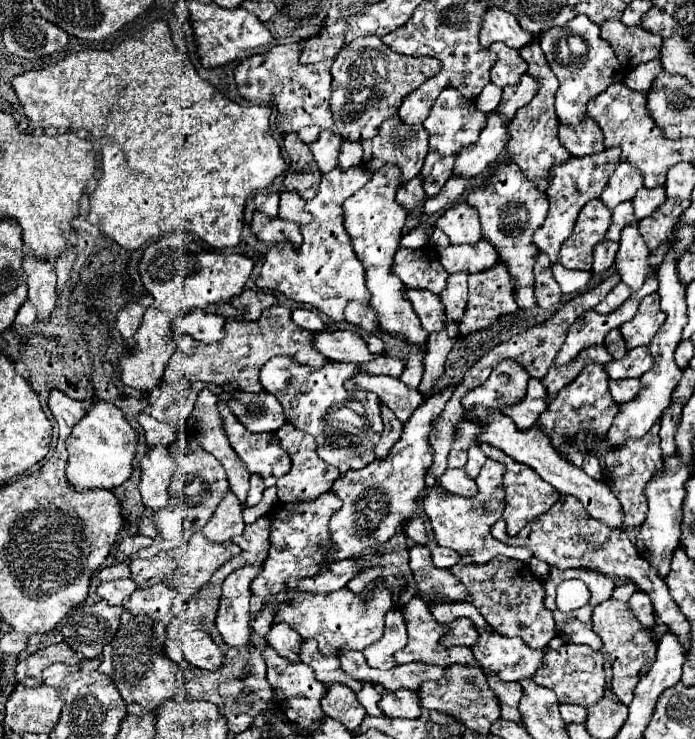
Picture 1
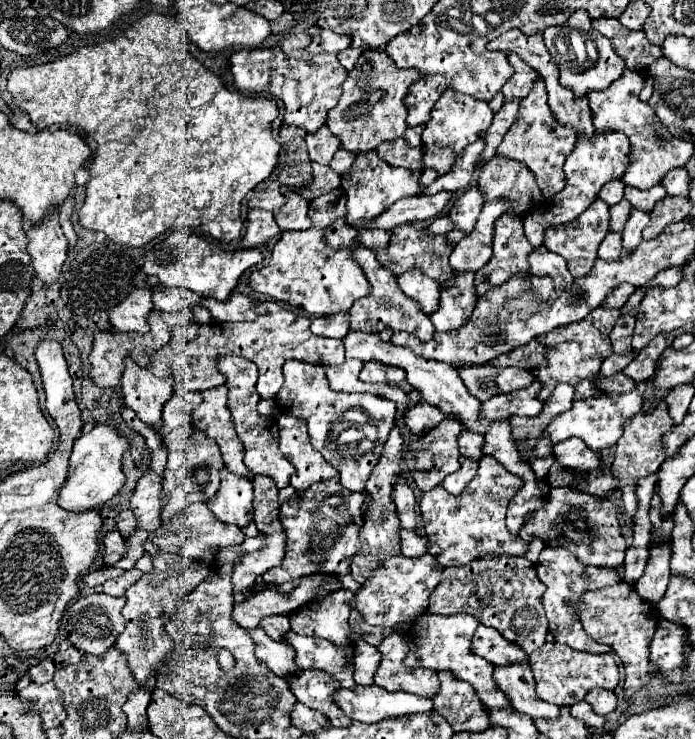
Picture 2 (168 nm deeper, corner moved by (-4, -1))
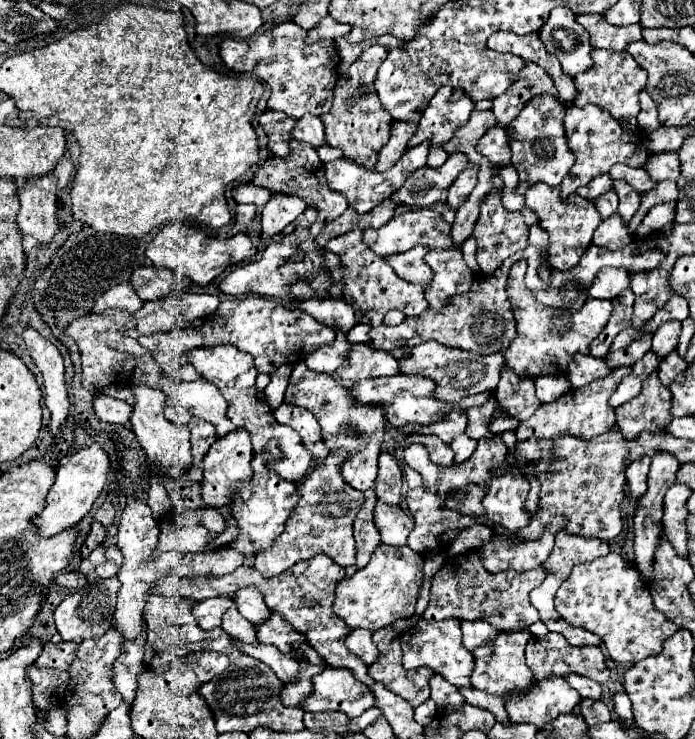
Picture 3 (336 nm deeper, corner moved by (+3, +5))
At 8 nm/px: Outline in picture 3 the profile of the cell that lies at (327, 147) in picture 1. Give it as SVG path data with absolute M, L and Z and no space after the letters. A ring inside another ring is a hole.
M311 113L303 115L303 117L297 121L297 125L295 125L295 129L291 131L291 135L293 135L293 139L297 139L297 141L311 143L315 149L321 147L321 145L325 145L323 123L321 123L319 117L315 117L315 115L311 115Z

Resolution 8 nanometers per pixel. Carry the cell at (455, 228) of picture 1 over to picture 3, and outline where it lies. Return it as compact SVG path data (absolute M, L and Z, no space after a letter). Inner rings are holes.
M469 165L469 167L455 179L455 183L453 183L453 185L449 187L449 191L447 191L447 203L449 203L449 207L457 211L457 209L467 201L467 197L469 197L469 193L473 191L475 185L477 185L475 165Z

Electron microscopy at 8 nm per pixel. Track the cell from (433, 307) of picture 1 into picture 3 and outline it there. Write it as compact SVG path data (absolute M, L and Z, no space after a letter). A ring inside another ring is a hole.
M423 245L415 247L415 249L409 249L407 253L397 253L395 257L387 257L387 263L393 267L393 271L409 281L409 283L417 283L417 285L423 285L423 289L429 289L431 285L431 269L427 269L423 257L425 257L427 249L423 249Z

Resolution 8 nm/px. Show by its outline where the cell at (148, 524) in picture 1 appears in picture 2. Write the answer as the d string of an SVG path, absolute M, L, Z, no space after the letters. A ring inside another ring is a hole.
M130 509L118 513L118 517L116 517L116 529L120 531L120 535L124 539L130 537L136 531L136 517L134 517L134 513Z

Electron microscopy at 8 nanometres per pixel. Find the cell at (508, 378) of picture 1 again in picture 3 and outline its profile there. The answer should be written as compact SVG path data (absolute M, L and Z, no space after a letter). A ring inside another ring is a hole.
M427 341L423 345L413 347L411 357L407 361L399 361L399 367L401 373L421 373L423 377L433 379L437 383L435 393L439 393L443 401L459 401L459 397L495 389L505 367L505 357L501 353L495 353L491 357L479 357L475 353L463 353L459 349L439 345L437 341Z

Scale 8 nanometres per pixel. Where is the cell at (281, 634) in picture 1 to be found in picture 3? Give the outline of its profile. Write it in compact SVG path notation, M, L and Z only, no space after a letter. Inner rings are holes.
M241 589L235 595L235 601L237 601L239 613L253 625L261 625L271 617L271 611L267 609L263 595L257 589Z

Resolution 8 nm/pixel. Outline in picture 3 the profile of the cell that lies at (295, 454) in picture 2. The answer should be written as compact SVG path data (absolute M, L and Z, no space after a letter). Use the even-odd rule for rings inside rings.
M281 403L275 411L273 411L275 419L281 423L281 425L287 425L291 429L295 429L301 439L303 439L303 445L305 449L311 451L311 457L313 461L323 461L329 453L323 445L323 439L321 439L321 433L319 433L319 423L317 419L303 407L297 407L297 405L287 405L287 403Z

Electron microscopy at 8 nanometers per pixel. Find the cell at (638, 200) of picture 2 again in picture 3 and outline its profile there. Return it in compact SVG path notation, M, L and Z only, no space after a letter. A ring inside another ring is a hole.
M613 165L611 167L611 171L609 171L609 175L613 177L613 179L621 179L621 181L625 181L627 185L631 185L637 193L647 193L647 191L651 191L657 183L655 181L651 181L651 177L647 175L647 171L643 169L643 167L627 167L627 165Z

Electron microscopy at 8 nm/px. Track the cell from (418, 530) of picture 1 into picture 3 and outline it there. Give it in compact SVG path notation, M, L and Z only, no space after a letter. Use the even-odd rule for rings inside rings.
M381 453L379 457L379 475L375 479L375 491L379 501L387 505L401 505L401 487L403 487L403 473L389 453Z

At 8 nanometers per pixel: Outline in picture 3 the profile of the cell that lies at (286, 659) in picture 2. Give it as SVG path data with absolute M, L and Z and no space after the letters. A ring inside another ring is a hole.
M233 607L227 609L227 613L223 615L223 625L221 625L233 639L241 641L241 643L257 643L257 631L255 625L251 625L247 619L243 619L243 615Z

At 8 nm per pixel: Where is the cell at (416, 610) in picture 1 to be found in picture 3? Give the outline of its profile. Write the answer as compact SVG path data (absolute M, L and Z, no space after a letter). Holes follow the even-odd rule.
M419 619L417 625L401 633L401 649L403 649L403 667L417 669L429 667L433 673L443 675L457 689L471 687L471 673L475 667L475 659L461 645L461 621L459 619L443 619L431 623L427 619Z

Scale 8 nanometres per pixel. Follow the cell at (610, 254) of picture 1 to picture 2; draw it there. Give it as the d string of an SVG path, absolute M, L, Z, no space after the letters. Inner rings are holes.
M608 233L598 247L598 257L604 261L612 261L622 257L622 233Z

